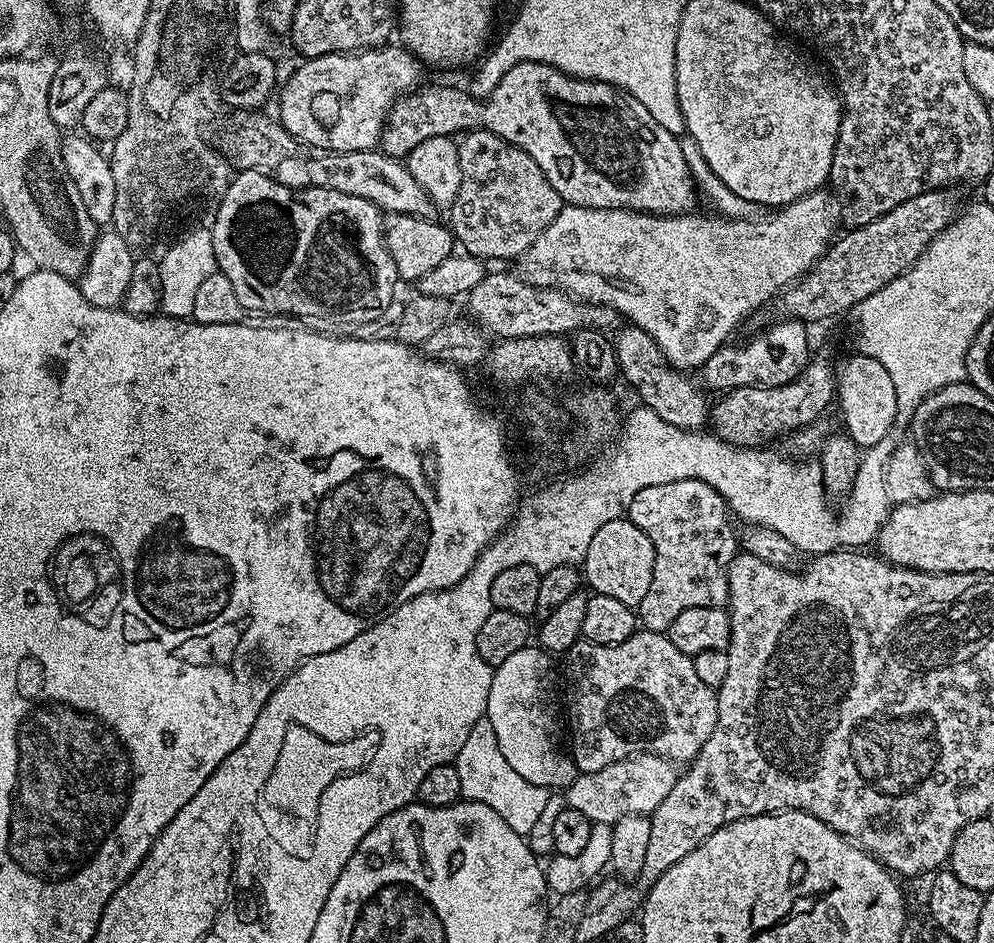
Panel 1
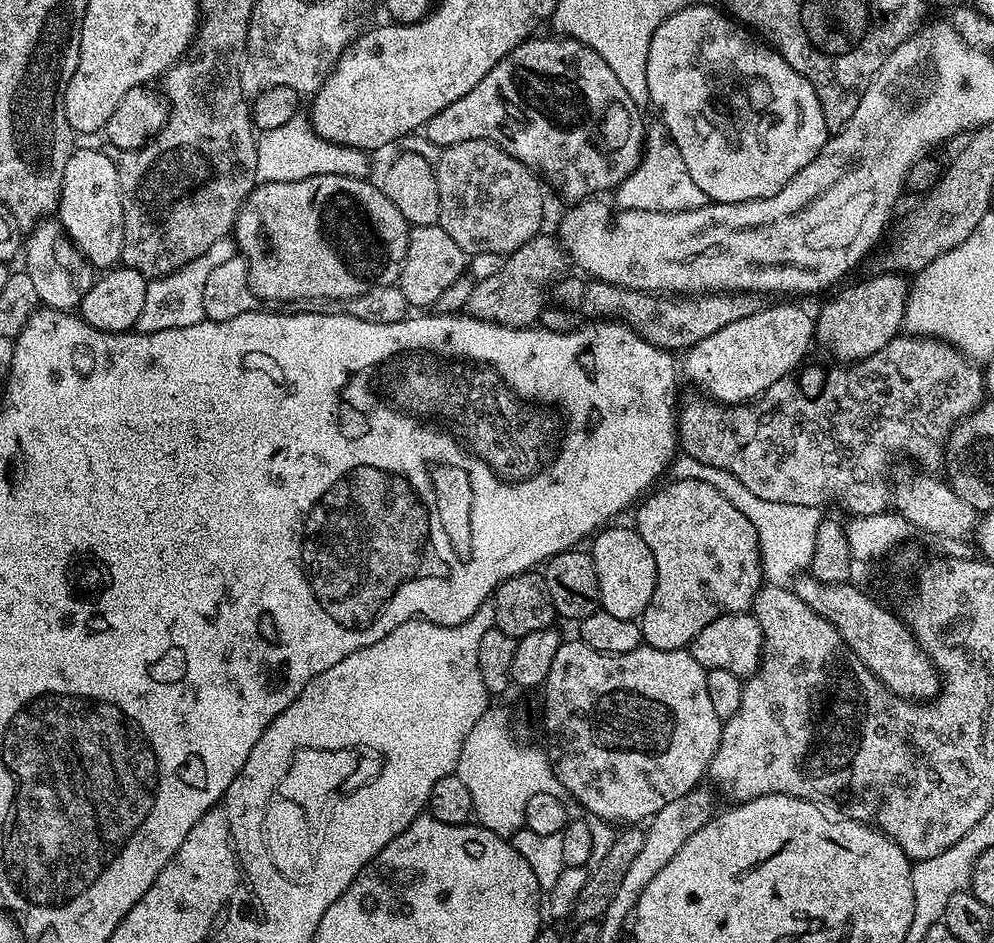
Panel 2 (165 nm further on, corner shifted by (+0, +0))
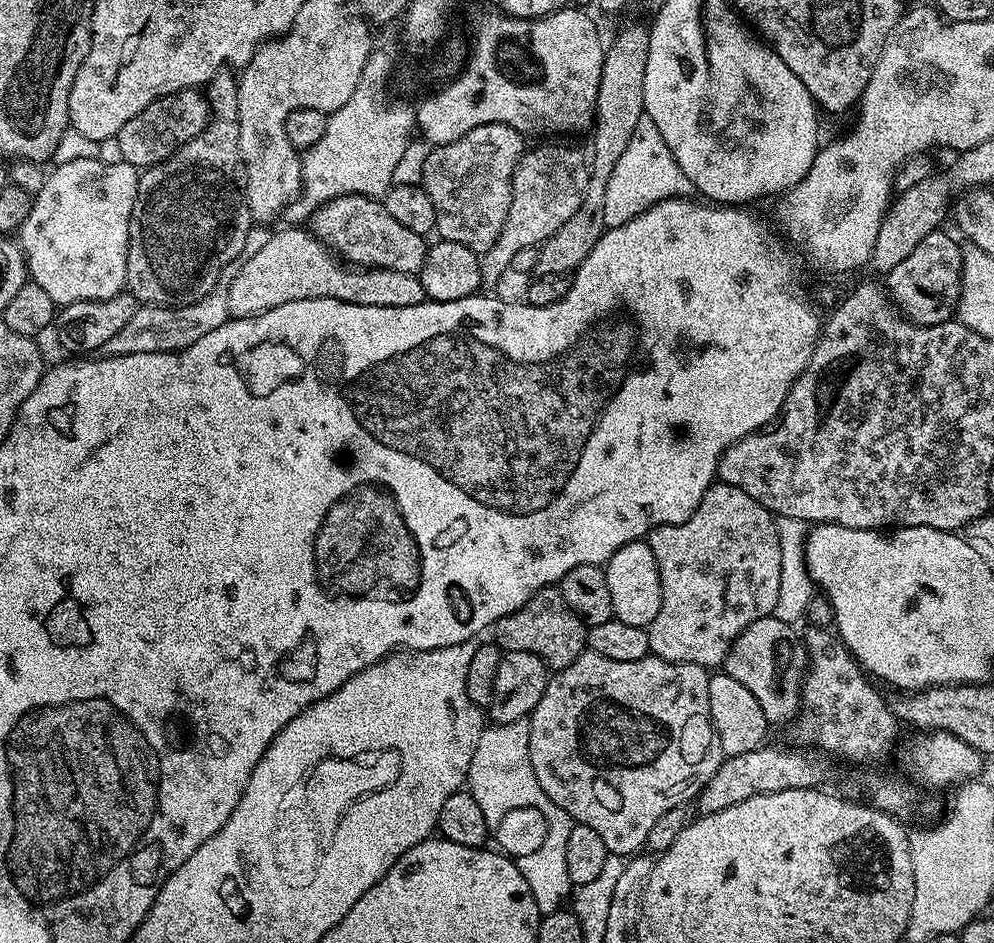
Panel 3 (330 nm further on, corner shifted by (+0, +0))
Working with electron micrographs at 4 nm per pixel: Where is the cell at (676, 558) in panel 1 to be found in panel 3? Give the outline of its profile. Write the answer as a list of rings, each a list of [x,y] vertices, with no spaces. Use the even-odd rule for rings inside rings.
[[[714,482],[706,490],[706,494],[702,494],[702,502],[698,502],[698,510],[694,510],[694,514],[690,514],[690,518],[686,518],[686,522],[657,526],[648,533],[646,543],[650,546],[650,550],[654,550],[654,558],[658,562],[658,574],[662,582],[662,607],[659,608],[654,622],[647,627],[652,647],[651,655],[662,658],[666,662],[693,664],[716,670],[723,665],[726,654],[732,643],[738,638],[738,634],[742,634],[742,630],[746,630],[746,626],[750,626],[750,622],[758,622],[758,618],[772,615],[774,606],[778,602],[778,581],[782,579],[782,546],[778,546],[776,522],[777,517],[767,512],[758,502],[754,502],[754,498],[750,498],[750,494],[738,490],[738,486]]]

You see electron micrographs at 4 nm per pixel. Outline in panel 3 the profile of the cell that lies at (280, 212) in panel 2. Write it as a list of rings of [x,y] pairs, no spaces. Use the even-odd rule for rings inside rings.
[[[346,194],[326,202],[313,213],[310,219],[310,231],[316,239],[325,244],[329,252],[339,257],[341,261],[357,268],[381,268],[419,273],[429,250],[425,237],[414,234],[414,230],[406,230],[406,226],[401,226],[379,199],[371,196]]]

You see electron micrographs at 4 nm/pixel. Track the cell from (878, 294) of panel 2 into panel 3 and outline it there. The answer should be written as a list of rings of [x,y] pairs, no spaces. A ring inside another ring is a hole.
[[[944,230],[926,234],[926,238],[914,246],[903,262],[898,262],[894,270],[886,273],[888,295],[901,313],[914,324],[945,324],[957,315],[964,254],[961,245],[956,245],[957,237],[953,236],[947,236]]]

